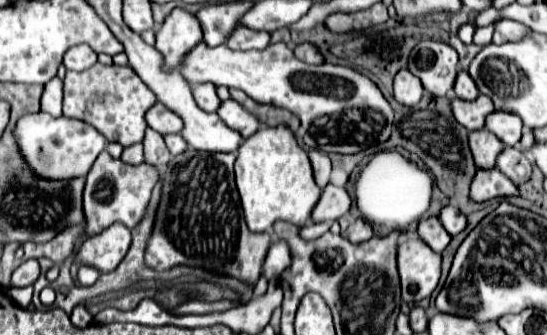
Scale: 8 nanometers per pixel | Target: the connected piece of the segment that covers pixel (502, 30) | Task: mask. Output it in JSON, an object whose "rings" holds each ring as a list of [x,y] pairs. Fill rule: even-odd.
{"rings":[[[502,19],[496,23],[496,31],[494,31],[494,43],[508,43],[508,41],[520,41],[526,35],[530,35],[530,27],[512,21],[512,19]]]}

